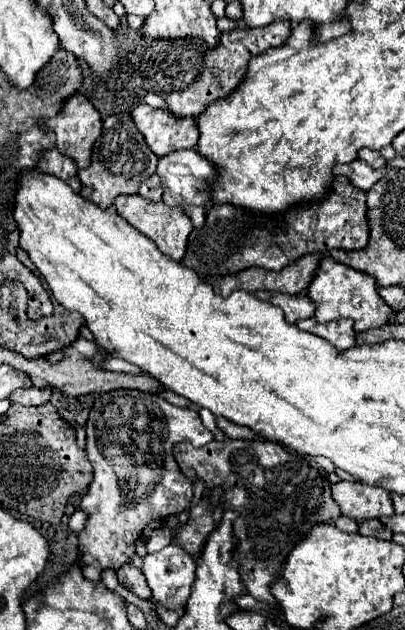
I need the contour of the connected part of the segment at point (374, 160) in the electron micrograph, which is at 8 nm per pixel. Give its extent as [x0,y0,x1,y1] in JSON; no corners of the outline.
[358,148,386,168]

